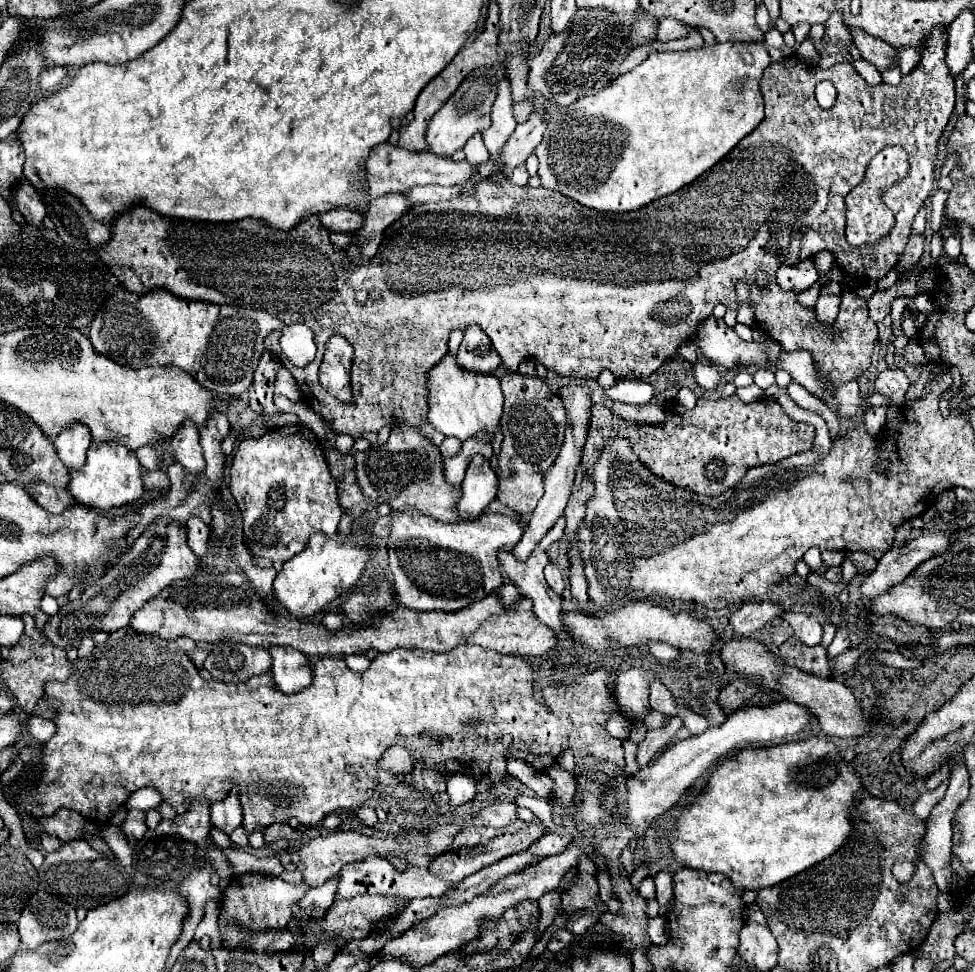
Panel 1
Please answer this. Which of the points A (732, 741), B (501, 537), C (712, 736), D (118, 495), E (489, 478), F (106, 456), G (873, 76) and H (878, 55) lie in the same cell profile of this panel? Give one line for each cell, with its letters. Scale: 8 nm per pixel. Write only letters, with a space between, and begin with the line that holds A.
A C
B
D F
E
G
H

